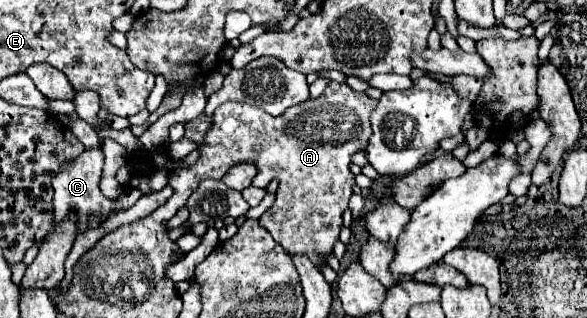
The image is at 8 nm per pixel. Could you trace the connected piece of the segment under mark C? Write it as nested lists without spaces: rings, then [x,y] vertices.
[[[91,147],[85,149],[79,157],[75,157],[73,161],[69,161],[69,165],[61,165],[61,169],[57,171],[57,175],[53,177],[53,189],[55,189],[55,197],[53,197],[53,207],[55,207],[55,223],[61,223],[67,215],[69,209],[77,211],[77,225],[79,225],[79,233],[87,231],[87,223],[89,223],[89,215],[103,215],[103,217],[111,217],[127,207],[131,207],[139,197],[141,191],[127,191],[123,193],[119,199],[111,201],[107,199],[101,189],[99,189],[99,181],[101,181],[101,173],[103,173],[103,149],[101,147]]]

